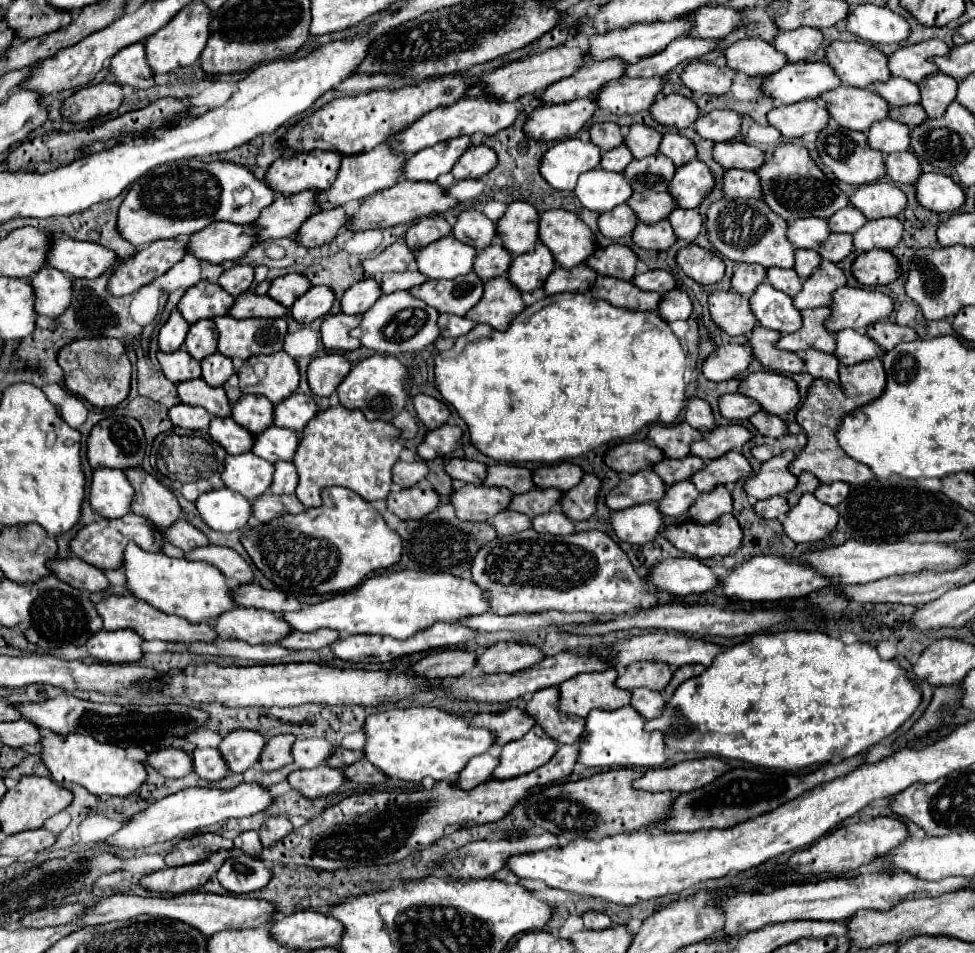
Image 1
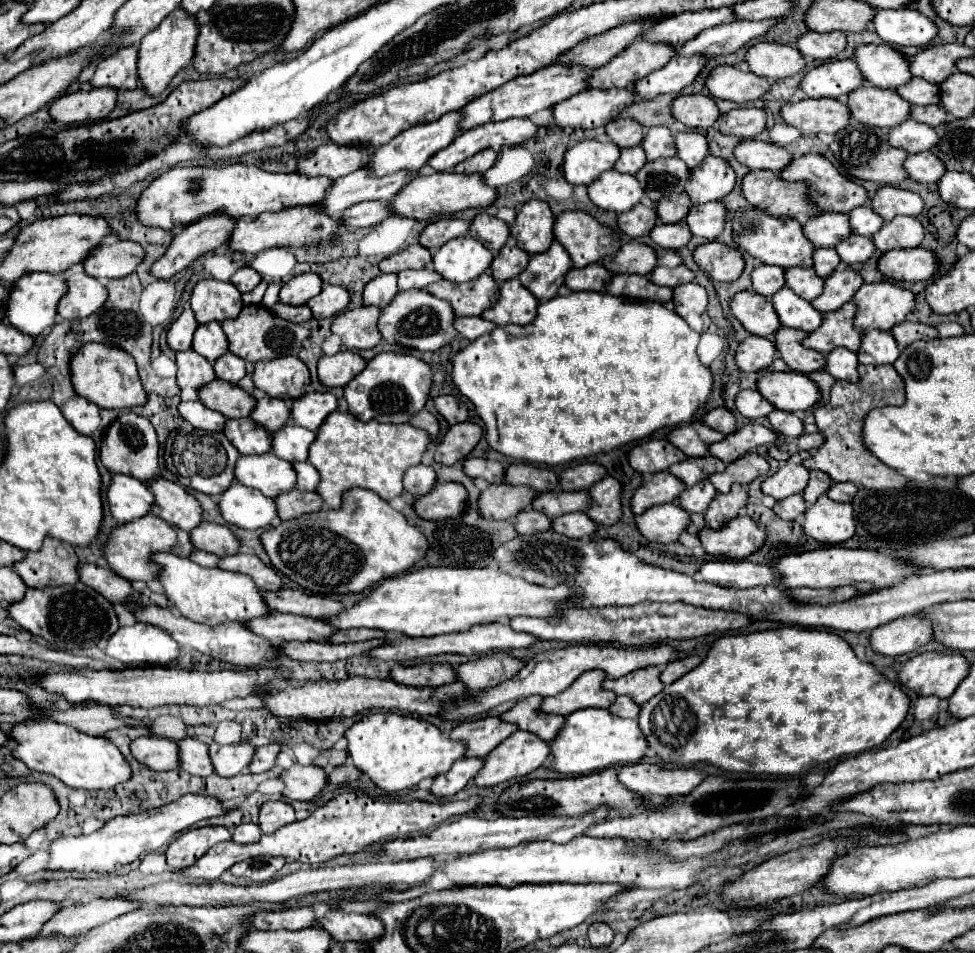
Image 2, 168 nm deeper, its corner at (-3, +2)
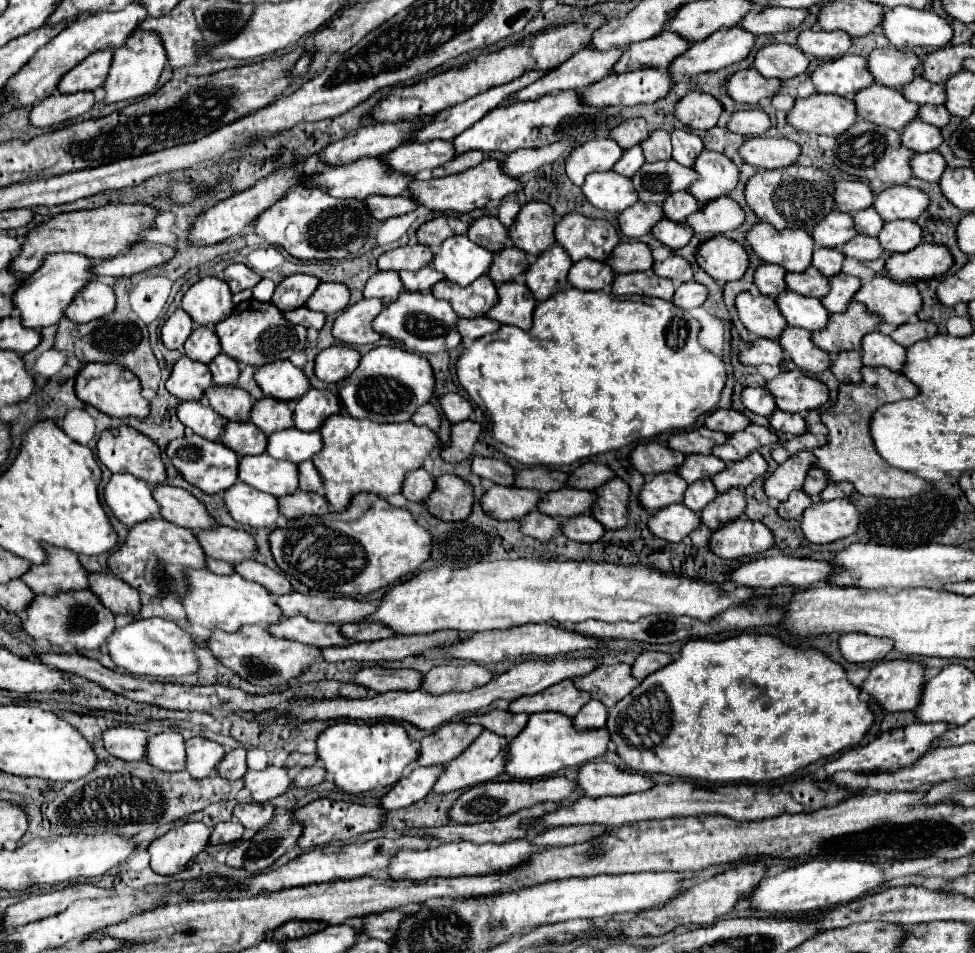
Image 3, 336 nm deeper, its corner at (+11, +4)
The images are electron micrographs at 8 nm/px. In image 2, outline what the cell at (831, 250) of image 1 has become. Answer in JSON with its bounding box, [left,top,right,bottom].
[835,234,877,264]

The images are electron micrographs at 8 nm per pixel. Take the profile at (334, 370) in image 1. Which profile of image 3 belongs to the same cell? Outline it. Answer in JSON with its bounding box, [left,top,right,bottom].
[315,346,361,382]

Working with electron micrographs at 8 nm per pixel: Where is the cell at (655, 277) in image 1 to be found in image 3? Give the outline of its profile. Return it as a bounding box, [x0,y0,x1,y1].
[653,256,693,284]

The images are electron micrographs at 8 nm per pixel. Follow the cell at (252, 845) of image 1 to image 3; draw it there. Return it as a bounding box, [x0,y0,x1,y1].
[209,820,245,844]

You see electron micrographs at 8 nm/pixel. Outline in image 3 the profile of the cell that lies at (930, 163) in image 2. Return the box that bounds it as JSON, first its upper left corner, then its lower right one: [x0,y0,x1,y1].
[911,152,945,182]

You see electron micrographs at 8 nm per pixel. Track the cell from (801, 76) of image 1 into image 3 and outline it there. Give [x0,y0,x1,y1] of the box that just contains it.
[809,54,873,96]

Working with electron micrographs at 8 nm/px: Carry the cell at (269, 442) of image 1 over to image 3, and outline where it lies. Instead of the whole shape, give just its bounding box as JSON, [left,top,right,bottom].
[267,428,321,464]

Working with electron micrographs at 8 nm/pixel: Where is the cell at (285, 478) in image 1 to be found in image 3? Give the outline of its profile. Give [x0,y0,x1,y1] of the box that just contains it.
[297,460,323,492]

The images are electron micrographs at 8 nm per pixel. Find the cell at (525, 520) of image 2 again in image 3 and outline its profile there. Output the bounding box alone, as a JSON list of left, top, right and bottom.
[519,512,561,544]

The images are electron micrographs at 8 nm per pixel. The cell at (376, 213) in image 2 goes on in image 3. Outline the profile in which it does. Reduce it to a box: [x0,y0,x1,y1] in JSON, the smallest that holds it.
[365,196,417,222]

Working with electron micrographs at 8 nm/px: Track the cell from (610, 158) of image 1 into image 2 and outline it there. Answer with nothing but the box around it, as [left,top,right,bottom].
[615,146,647,174]

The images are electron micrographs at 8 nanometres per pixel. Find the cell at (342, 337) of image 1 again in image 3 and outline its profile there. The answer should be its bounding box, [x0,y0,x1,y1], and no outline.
[333,298,383,344]

